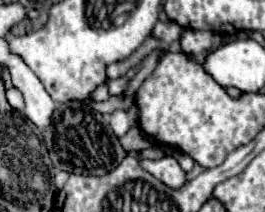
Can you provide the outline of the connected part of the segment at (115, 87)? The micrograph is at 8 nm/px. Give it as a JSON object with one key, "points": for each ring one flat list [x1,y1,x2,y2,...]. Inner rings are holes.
{"points":[[136,69,128,71,124,77,120,77,120,79,116,79,116,81,106,81,106,85,110,87,110,95,118,95,118,93,122,93,124,87,128,85,128,81,130,81,130,77,132,77,134,73,136,73]]}

